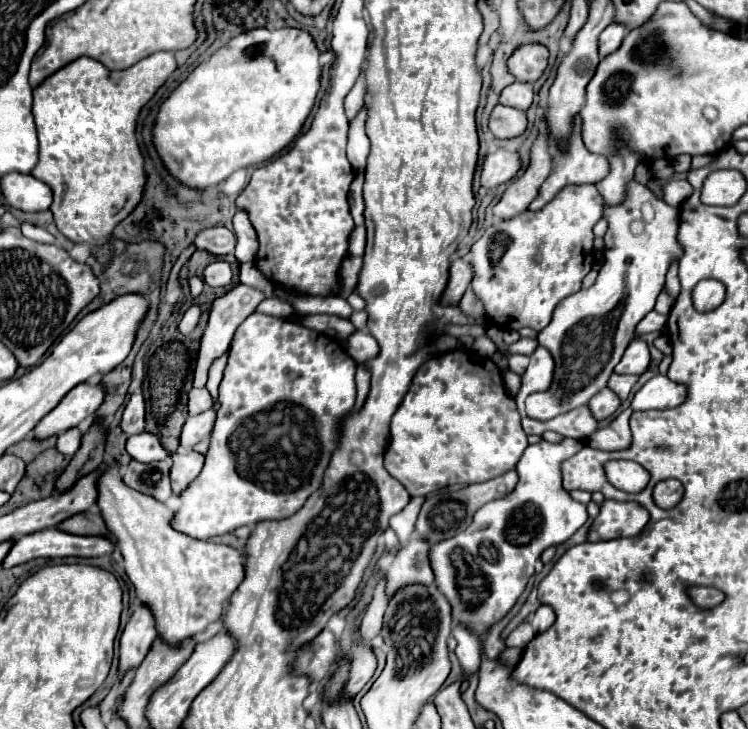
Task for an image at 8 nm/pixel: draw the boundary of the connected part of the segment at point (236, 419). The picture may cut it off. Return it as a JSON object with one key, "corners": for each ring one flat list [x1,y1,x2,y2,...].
{"corners":[[253,312,251,316,245,318,245,322,237,328,235,336,233,336,233,344,231,344,231,352,229,352,229,362,219,386,219,408,217,408,217,420,215,420,215,428,213,428,213,436,211,436,211,446,207,452,207,460,205,466,201,470,201,474,179,494,181,498,181,506,173,516,173,528,181,530,183,534,189,534,193,538,213,538,213,536,221,536,227,532,233,532,239,526,253,526,255,522,261,520,277,520,277,518,287,518,291,514,295,514,301,504,305,504,305,500,309,498,309,494,313,494,323,480,325,468,329,464,329,458,335,450,335,442,339,436,337,424,339,418,345,416,347,412,353,410,355,406,355,370,357,370,357,362,335,342,329,340,327,336,297,326,289,320,283,318,275,318,275,316,265,316,265,314,257,314]]}

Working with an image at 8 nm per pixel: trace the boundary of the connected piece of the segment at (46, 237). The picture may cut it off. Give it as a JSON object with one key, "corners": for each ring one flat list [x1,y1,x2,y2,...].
{"corners":[[21,224,21,232,31,238,31,240,37,240,37,242,47,242,47,244,53,244,55,238,45,230,45,228,39,228,39,226,33,226,33,224]]}

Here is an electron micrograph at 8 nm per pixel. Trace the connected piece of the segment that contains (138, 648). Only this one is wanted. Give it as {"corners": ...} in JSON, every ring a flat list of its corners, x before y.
{"corners":[[137,604,121,636,121,656,119,656,119,672,117,672,119,680,125,676,129,668,137,668,143,662,155,636,157,636,157,628,151,608,145,604]]}

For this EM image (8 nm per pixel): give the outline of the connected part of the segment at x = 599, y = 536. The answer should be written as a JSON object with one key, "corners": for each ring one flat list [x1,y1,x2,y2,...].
{"corners":[[605,500,599,516,593,520,587,540,613,540,621,536,639,534,649,520,649,512,635,502,613,502]]}

